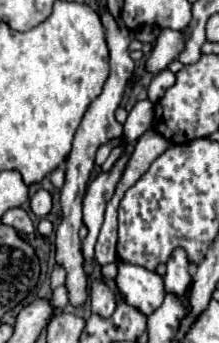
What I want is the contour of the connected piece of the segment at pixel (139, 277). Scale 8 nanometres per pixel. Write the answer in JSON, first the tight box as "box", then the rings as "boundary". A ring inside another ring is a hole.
{"box":[115,262,165,316],"boundary":[[[117,262],[117,270],[119,272],[115,284],[125,302],[139,308],[139,312],[143,312],[145,316],[153,314],[165,298],[161,276],[157,272],[127,262]]]}

